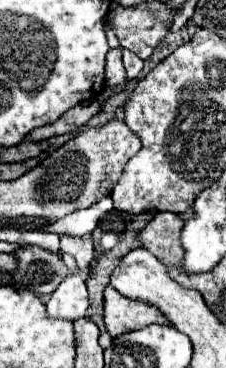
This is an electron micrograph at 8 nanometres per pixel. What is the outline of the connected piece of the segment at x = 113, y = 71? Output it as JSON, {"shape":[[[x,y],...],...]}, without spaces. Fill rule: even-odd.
{"shape":[[[122,47],[110,49],[108,57],[106,57],[106,85],[120,85],[126,79],[128,77],[126,77],[124,65],[122,65]]]}

